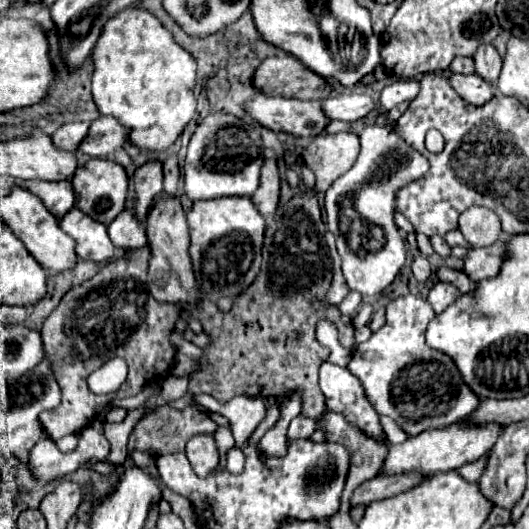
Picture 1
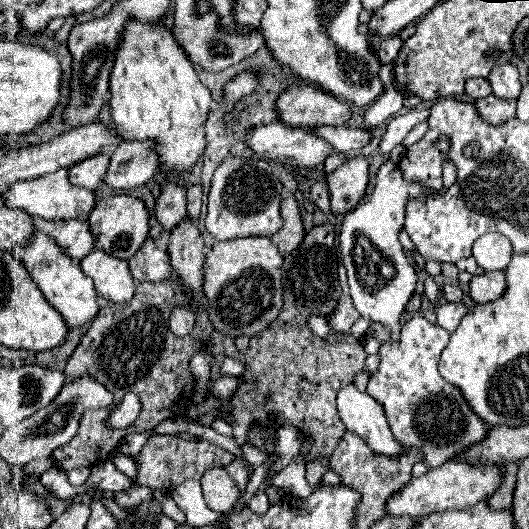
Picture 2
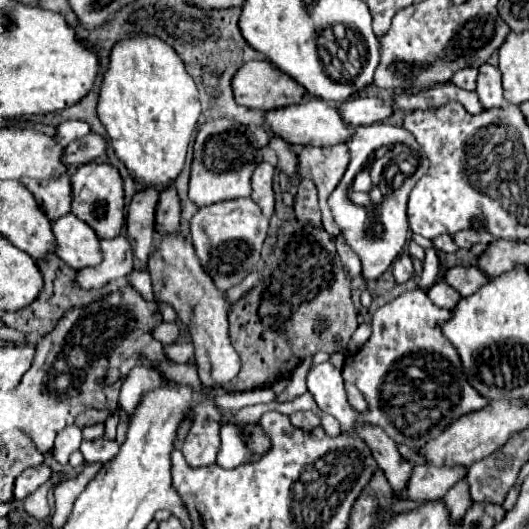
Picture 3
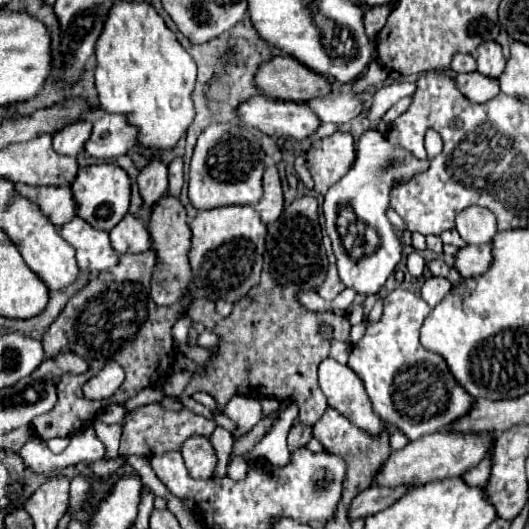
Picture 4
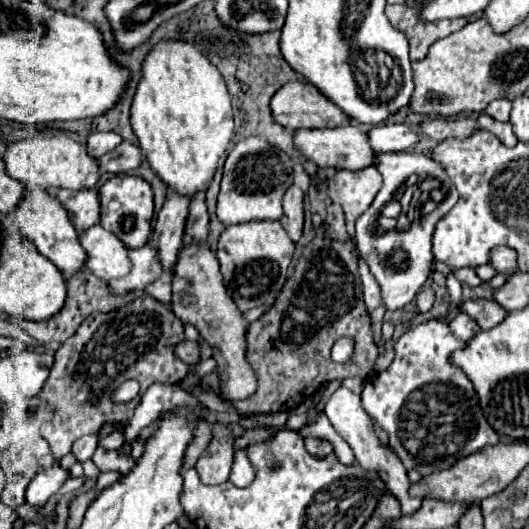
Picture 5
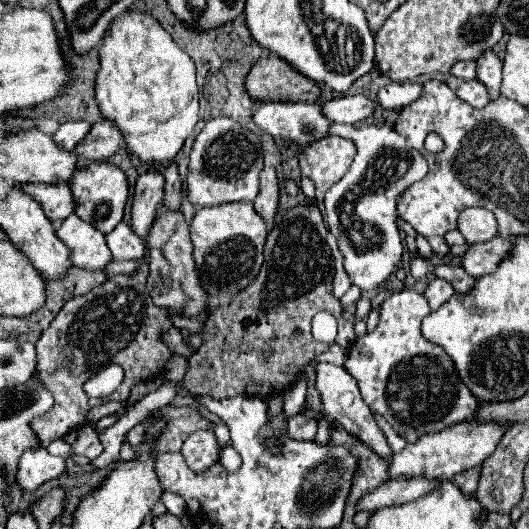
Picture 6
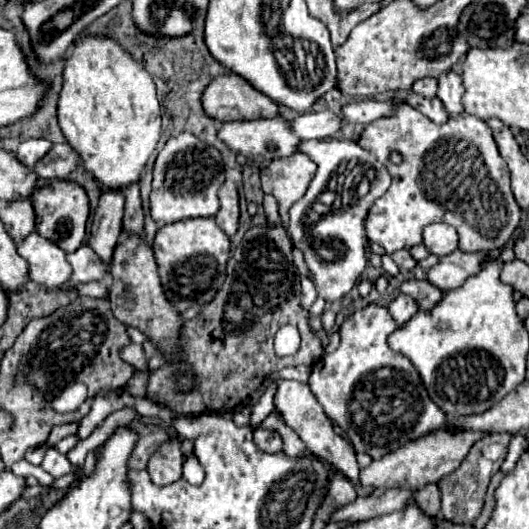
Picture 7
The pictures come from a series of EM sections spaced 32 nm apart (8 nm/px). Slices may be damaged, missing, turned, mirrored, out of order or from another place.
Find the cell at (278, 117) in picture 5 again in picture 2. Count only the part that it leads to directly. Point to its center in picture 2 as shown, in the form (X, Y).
(300, 106)

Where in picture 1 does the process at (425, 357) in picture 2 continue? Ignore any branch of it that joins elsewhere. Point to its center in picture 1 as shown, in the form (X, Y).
(408, 382)

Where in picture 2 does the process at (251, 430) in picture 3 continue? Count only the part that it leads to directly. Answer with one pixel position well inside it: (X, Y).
(259, 504)

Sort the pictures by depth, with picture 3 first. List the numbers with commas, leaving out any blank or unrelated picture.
3, 5, 7, 6, 1, 4, 2

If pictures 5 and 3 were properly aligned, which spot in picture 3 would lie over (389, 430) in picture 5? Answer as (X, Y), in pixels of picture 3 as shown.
(373, 402)

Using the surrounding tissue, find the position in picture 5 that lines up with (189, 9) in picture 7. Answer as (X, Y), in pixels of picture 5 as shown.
(269, 12)

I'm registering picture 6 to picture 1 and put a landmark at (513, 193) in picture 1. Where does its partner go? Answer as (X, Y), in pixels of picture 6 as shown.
(512, 193)

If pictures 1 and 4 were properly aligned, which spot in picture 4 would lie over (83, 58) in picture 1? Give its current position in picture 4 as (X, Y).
(87, 53)

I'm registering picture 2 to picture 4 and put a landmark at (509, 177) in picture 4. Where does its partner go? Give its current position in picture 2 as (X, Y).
(526, 204)

